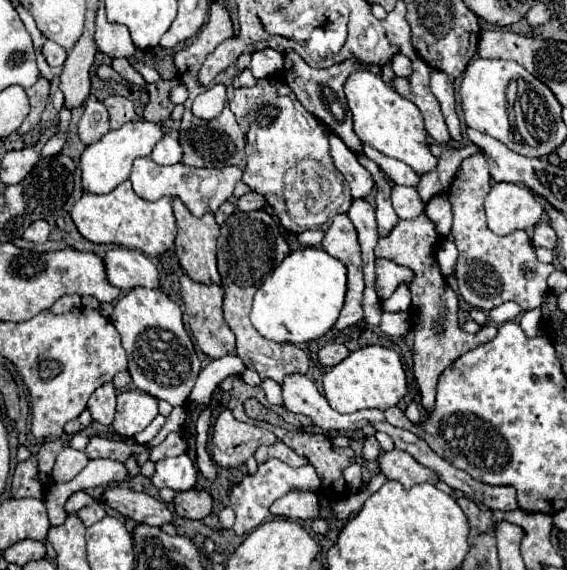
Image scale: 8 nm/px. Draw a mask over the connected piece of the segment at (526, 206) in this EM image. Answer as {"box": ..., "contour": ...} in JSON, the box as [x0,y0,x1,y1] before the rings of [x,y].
{"box":[484,183,544,235],"contour":[[[494,183],[484,207],[488,227],[496,235],[510,235],[512,231],[534,227],[544,211],[528,187],[514,183]]]}

